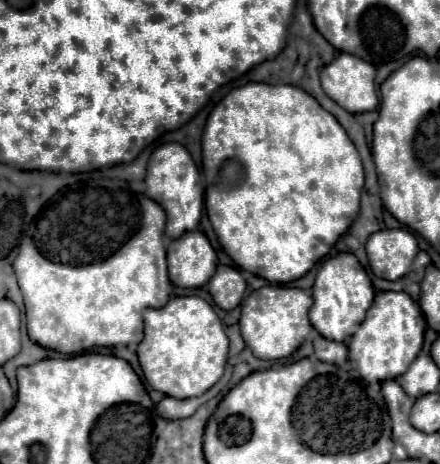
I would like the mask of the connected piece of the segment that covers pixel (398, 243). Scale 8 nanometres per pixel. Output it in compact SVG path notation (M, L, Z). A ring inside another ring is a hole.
M405 229L377 231L369 237L365 249L373 273L389 281L403 277L419 251L417 239Z

